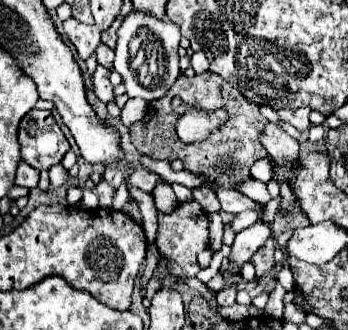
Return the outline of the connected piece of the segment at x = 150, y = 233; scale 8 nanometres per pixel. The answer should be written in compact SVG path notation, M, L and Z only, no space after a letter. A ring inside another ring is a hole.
M131 189L129 195L137 201L141 217L143 217L143 231L147 235L147 243L155 243L155 233L157 233L157 207L151 195L139 191L139 189Z

